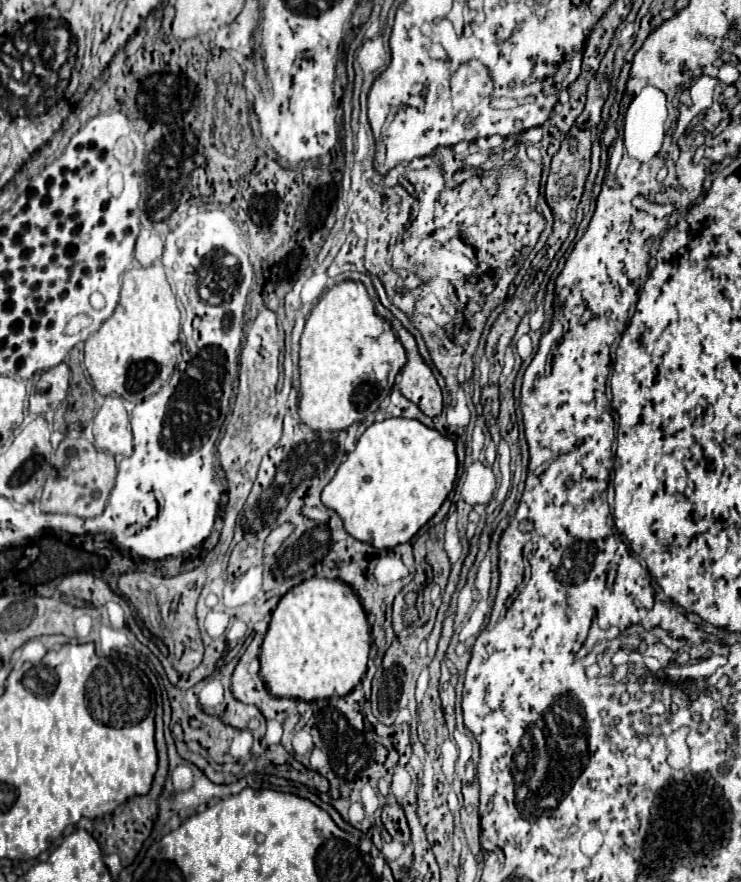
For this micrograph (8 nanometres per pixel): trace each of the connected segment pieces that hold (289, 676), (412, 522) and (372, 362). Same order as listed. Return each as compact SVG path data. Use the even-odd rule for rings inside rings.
M314 576L290 588L274 608L260 648L260 676L264 678L270 694L278 698L298 698L310 702L332 696L346 696L366 672L370 644L372 640L368 618L352 588L342 580Z
M408 418L374 422L322 490L322 502L344 522L348 534L374 548L392 548L410 538L440 510L458 472L454 442Z
M344 280L326 290L318 304L306 318L306 326L300 338L300 402L298 414L312 430L346 430L348 426L362 422L370 412L374 414L380 402L390 396L394 378L406 362L406 350L394 336L392 326L380 318L374 310L362 282Z

